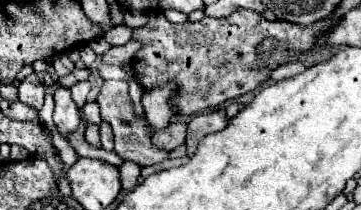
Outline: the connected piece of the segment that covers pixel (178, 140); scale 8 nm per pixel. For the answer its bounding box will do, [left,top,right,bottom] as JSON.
[152,123,188,151]

